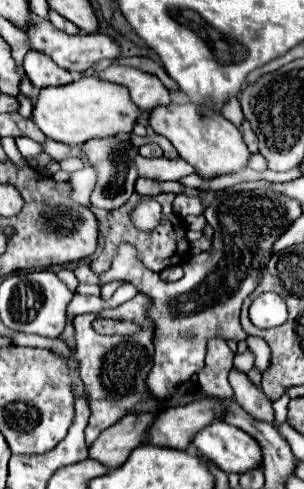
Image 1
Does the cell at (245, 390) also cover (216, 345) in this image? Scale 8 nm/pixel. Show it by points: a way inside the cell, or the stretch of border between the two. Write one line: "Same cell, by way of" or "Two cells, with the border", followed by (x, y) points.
Two cells, with the border (233, 367), (230, 370), (228, 376), (230, 386), (233, 390), (233, 399)

